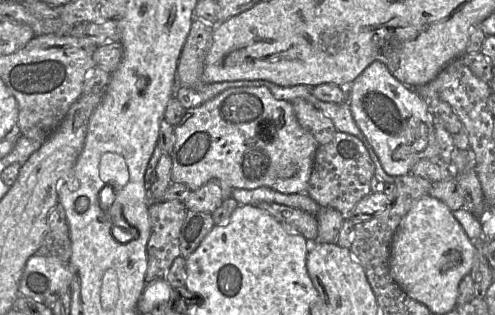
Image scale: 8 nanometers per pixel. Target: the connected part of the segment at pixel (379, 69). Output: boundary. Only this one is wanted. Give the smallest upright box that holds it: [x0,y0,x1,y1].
[342,61,440,176]

